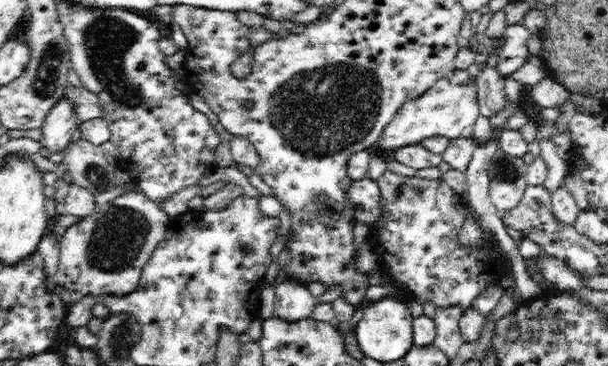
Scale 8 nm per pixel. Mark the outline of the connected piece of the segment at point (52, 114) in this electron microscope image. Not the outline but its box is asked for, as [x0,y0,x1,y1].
[40,95,78,153]

